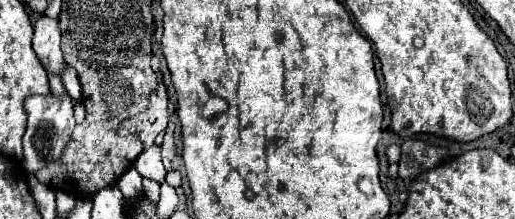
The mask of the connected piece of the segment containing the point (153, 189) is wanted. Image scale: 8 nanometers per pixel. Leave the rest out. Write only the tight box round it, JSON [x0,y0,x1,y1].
[143,178,159,202]

